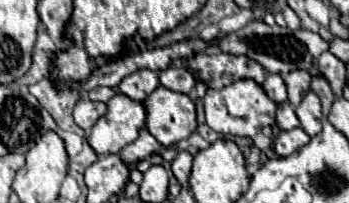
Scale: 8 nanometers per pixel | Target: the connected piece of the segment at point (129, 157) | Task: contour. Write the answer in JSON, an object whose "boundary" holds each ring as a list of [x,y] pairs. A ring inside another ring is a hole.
{"boundary":[[[141,129],[139,137],[131,145],[121,149],[119,157],[121,157],[121,161],[125,161],[125,165],[133,167],[137,161],[143,161],[157,151],[159,151],[159,141],[147,129]]]}

